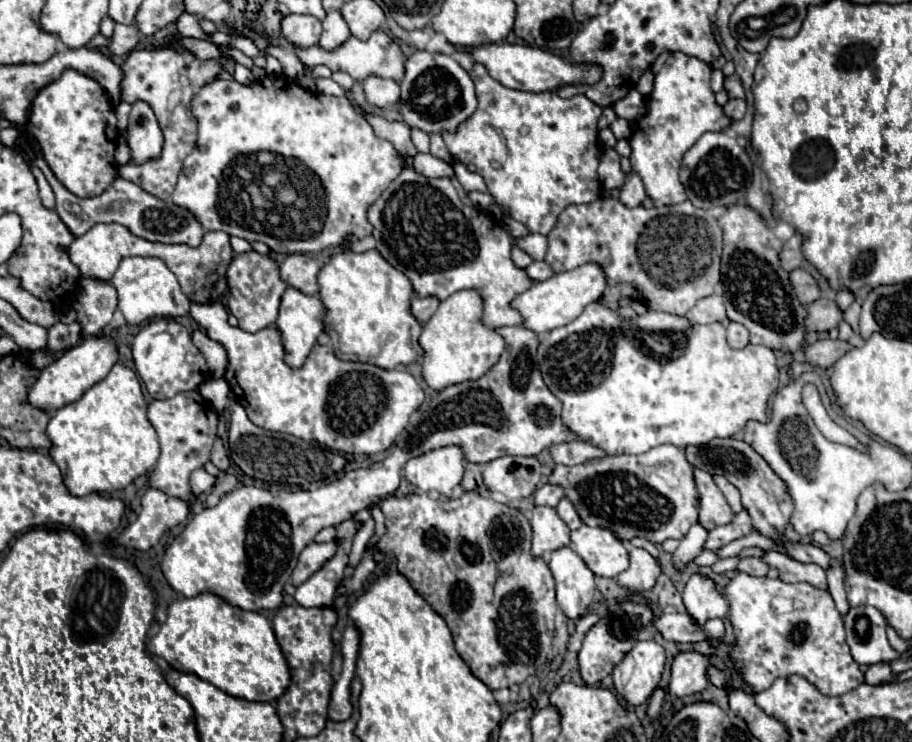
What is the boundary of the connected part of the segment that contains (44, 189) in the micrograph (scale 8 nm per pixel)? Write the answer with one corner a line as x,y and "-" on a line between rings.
28,161
30,163
30,167
32,167
32,173
34,173
34,177
36,177
36,181
38,181
38,189
40,189
40,199
42,199
42,205
46,207
46,209
54,209
54,191
52,191
52,187
48,185
48,181
46,181
46,177
44,177
44,173
32,163
32,161

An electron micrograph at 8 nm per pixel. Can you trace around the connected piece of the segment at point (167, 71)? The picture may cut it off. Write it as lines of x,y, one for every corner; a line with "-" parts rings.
164,43
154,49
134,49
126,57
126,61
122,63
122,69
126,71
126,87
122,87
122,99
128,103
134,103
134,101
150,103
166,139
158,157
144,163
128,163
120,167
118,169
120,177
132,183
138,183
144,191
150,191
152,195
164,201
170,199
176,187
178,175
182,171
182,163
196,147
198,121
192,113
190,103
204,85
212,83
226,69
226,63
228,63
226,57
202,61
188,49
176,49
174,43

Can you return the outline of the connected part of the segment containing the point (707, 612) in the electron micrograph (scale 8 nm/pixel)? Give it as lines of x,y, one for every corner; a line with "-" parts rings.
696,573
690,577
684,589
684,605
688,609
688,615
694,615
698,623
706,623
712,617
724,617
728,615
728,601
718,591
716,581
708,575

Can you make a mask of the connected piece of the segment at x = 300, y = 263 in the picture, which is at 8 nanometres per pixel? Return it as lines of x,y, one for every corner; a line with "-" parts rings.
294,253
280,263
282,279
306,295
318,295
318,271
320,265
310,255

